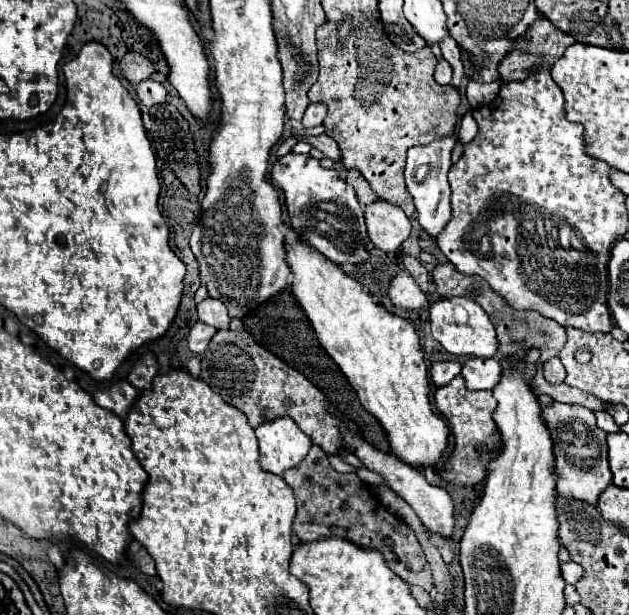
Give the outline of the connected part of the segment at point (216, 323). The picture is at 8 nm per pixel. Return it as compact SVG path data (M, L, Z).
M206 297L202 303L198 303L198 319L216 329L228 329L230 323L226 305L220 299L212 299L212 297Z

